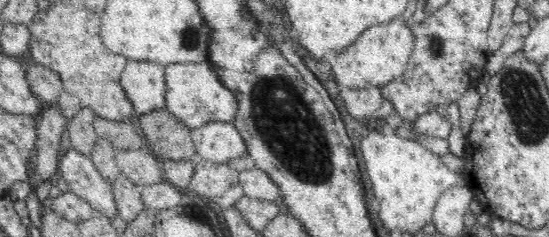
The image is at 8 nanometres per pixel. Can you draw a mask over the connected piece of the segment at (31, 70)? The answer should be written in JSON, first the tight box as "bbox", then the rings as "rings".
{"bbox":[25,64,63,104],"rings":[[[40,64],[26,65],[25,71],[30,92],[42,102],[54,104],[63,89],[60,75]]]}

